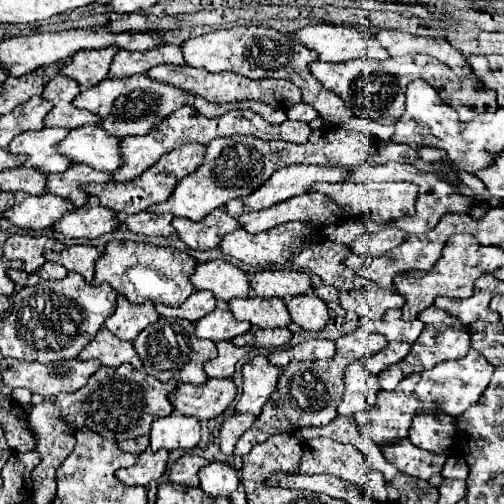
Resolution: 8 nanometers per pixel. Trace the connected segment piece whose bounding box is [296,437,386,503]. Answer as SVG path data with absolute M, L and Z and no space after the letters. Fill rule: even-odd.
M318 437L318 439L310 439L304 443L304 453L302 453L302 459L300 459L300 465L298 465L298 475L314 475L314 473L326 473L326 475L334 475L342 481L348 481L352 485L358 485L362 489L374 489L374 499L378 503L384 503L386 501L386 487L384 487L384 477L380 471L372 469L364 455L356 449L356 447L350 447L350 445L344 445L344 443L338 443L334 439L326 439L326 437Z

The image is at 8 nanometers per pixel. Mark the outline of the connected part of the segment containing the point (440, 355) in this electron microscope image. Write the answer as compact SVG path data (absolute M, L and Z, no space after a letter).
M428 307L418 315L420 321L424 321L424 329L420 333L420 337L411 347L409 354L398 364L391 365L377 375L380 387L383 390L394 390L398 383L403 379L406 372L420 372L432 367L436 367L442 361L450 361L450 359L462 359L468 351L470 351L470 339L468 339L468 331L466 327L456 319L450 317L446 311L436 309L436 307Z

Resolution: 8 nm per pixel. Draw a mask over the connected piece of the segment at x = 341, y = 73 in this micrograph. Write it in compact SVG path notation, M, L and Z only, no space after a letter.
M390 57L390 59L386 59L386 61L368 61L368 59L352 59L352 61L344 61L344 63L324 63L324 61L314 61L314 63L310 63L308 65L310 67L310 73L324 85L324 89L326 91L334 91L342 101L344 101L344 105L356 115L356 117L366 117L366 119L374 119L374 121L382 121L382 119L390 119L390 121L398 121L400 117L402 117L402 113L404 113L404 93L406 93L406 87L408 87L408 83L412 81L412 79L416 79L416 77L422 77L424 73L426 73L426 79L430 79L428 77L428 71L422 71L424 67L422 65L418 65L416 63L416 59L414 57Z

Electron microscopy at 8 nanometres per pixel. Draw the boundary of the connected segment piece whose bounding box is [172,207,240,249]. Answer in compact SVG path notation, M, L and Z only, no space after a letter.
M218 207L212 211L208 217L202 221L190 221L190 219L172 219L172 227L176 229L178 239L188 247L188 249L212 249L220 243L220 239L226 233L236 231L240 225L234 217L226 215L224 207Z

